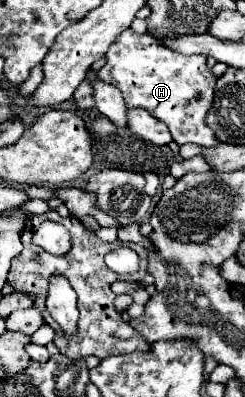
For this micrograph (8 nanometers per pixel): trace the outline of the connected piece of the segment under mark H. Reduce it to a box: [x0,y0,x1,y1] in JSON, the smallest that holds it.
[97,30,219,148]

